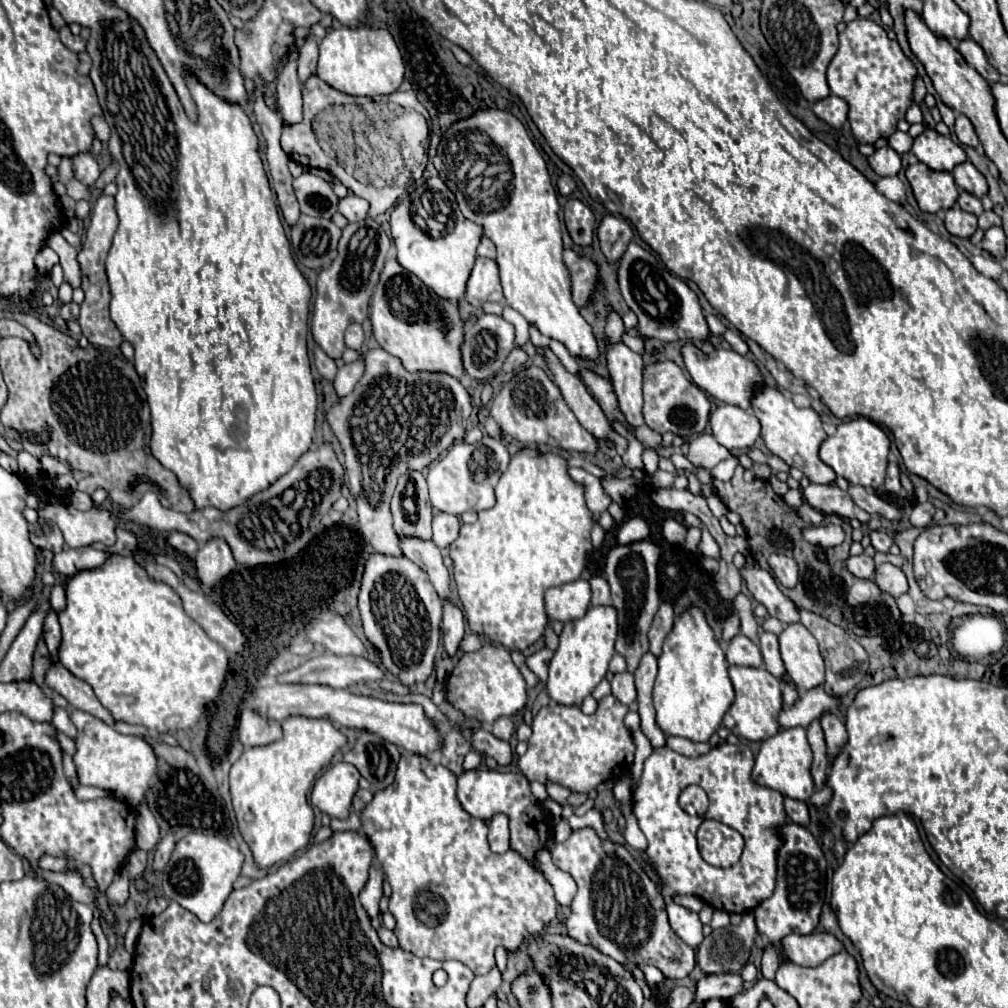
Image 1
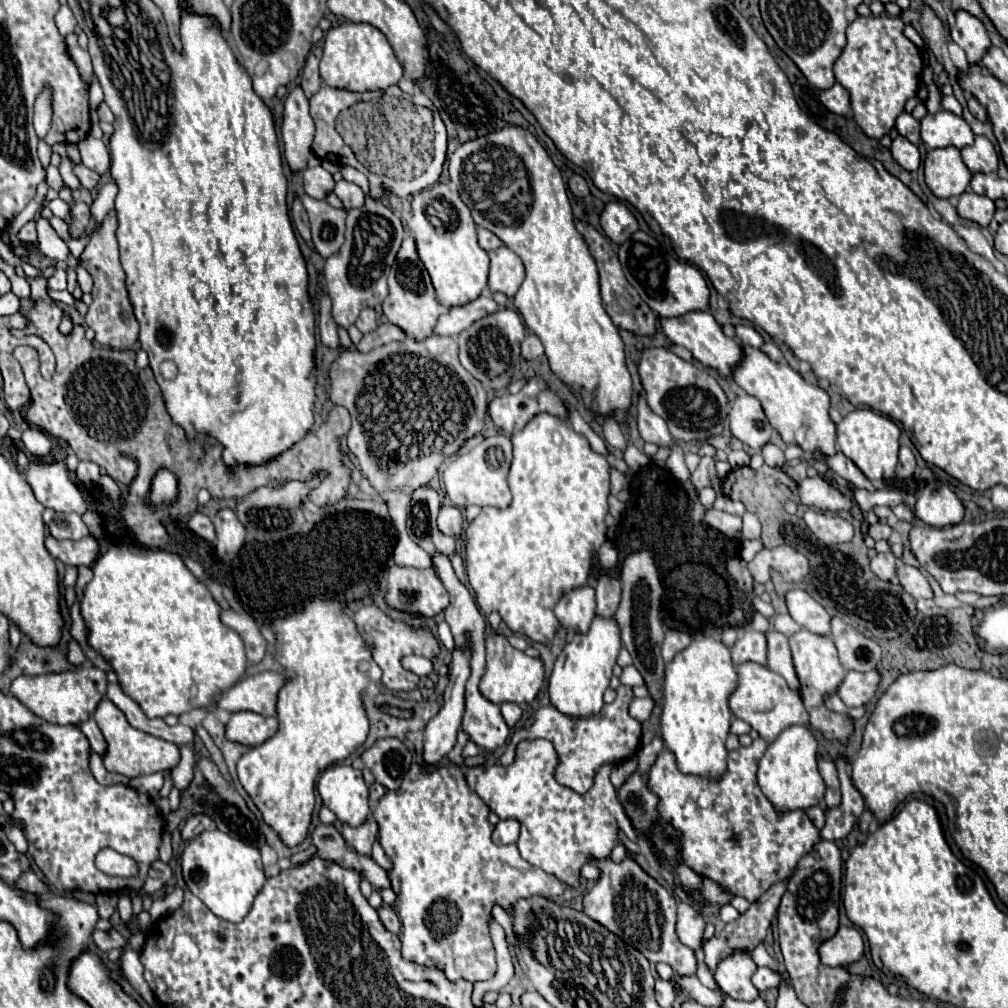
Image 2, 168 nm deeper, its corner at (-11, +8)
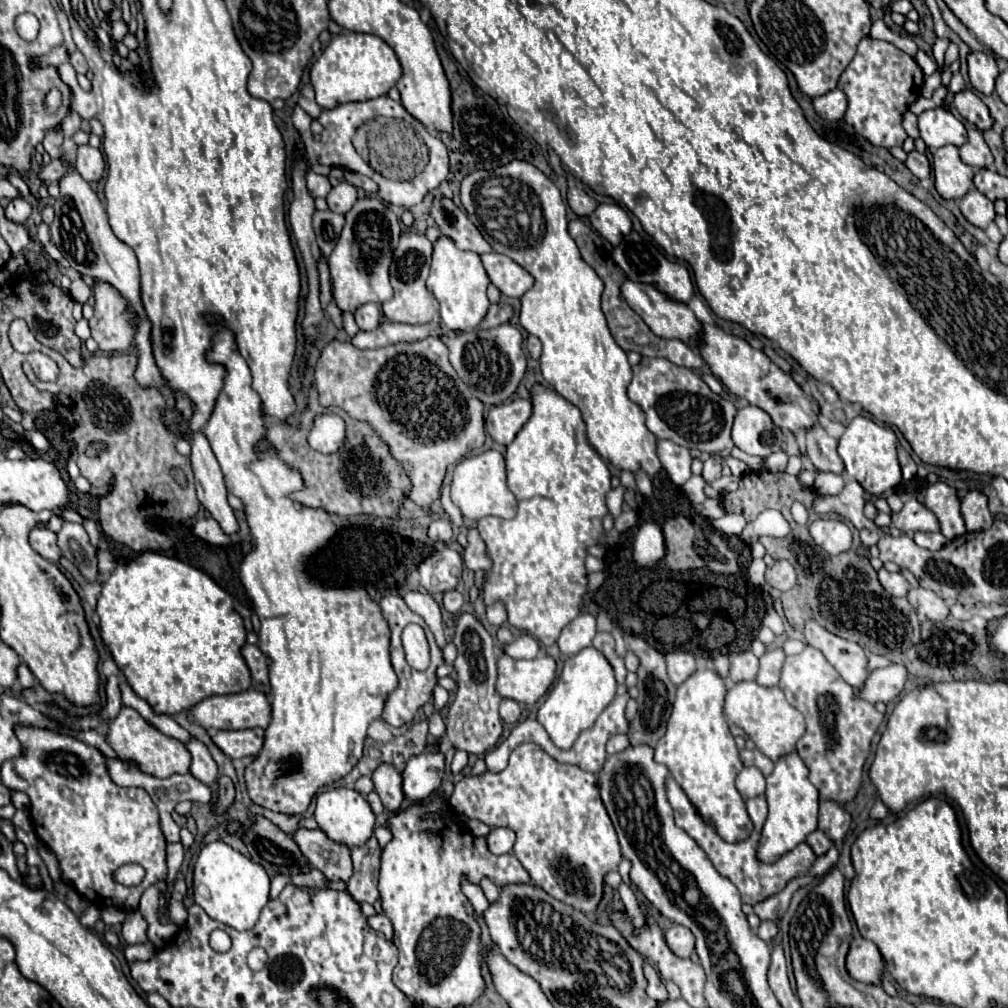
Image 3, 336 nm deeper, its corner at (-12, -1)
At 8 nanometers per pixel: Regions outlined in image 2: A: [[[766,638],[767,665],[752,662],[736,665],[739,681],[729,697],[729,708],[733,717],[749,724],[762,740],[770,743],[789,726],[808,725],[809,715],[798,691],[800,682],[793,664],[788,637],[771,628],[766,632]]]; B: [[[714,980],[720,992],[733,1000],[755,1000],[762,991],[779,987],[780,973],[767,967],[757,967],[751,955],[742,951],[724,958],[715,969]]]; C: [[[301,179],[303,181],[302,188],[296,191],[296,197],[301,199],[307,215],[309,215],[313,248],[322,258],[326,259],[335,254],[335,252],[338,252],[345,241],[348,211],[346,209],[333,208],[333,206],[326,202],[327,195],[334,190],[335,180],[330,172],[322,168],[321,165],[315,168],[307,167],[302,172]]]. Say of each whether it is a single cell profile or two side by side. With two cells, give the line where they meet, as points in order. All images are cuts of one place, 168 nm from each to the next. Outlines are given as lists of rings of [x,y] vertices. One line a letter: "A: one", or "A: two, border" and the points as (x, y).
A: two, border (765, 665), (772, 671), (776, 671), (792, 689), (797, 691)
B: two, border (758, 967), (750, 976), (750, 981), (759, 993)
C: two, border (300, 189), (310, 197), (325, 201)

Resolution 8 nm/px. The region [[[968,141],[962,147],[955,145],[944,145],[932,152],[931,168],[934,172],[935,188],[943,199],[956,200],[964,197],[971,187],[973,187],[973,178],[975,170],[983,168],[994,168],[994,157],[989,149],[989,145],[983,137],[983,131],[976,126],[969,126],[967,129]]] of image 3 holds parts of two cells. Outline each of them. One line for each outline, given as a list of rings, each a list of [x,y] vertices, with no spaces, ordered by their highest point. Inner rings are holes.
[[[976,126],[967,129],[968,141],[959,148],[960,158],[973,169],[994,168],[994,157],[983,137],[983,131]]]
[[[944,145],[932,153],[931,168],[936,190],[943,199],[958,201],[973,187],[975,169],[962,161],[959,147],[955,145]]]

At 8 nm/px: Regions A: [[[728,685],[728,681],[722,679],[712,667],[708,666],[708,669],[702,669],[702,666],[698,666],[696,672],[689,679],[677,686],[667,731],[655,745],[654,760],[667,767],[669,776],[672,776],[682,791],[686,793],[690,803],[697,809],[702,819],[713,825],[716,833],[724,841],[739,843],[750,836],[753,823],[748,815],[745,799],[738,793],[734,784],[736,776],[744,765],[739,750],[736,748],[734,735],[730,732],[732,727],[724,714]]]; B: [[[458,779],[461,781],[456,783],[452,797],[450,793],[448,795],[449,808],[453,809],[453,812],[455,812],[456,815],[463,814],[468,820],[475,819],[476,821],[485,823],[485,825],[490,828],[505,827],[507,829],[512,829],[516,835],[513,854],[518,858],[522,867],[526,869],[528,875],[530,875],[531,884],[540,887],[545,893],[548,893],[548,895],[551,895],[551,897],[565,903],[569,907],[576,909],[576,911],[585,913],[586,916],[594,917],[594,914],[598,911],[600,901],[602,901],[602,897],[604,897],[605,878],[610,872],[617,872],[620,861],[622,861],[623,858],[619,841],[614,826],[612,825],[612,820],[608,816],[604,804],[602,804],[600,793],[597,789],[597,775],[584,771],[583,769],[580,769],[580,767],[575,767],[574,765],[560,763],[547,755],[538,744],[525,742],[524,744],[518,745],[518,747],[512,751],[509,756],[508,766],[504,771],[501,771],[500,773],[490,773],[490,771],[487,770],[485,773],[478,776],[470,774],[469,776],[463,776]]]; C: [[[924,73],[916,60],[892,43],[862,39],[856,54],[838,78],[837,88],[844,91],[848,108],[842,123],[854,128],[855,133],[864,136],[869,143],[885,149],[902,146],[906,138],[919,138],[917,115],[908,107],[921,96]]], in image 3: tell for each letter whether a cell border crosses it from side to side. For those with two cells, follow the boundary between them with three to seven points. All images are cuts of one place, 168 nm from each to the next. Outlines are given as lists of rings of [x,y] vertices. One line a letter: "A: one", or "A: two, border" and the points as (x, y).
A: one
B: one
C: two, border (908, 110), (902, 116), (902, 127), (908, 135)

